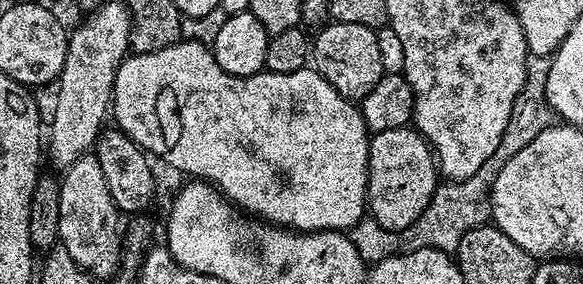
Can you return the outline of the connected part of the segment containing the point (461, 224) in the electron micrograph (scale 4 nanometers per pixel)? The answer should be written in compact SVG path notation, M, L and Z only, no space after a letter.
M530 56L526 61L523 91L519 91L515 99L515 107L511 111L507 131L503 131L503 139L499 139L499 147L495 147L495 155L491 155L491 159L487 159L487 163L483 163L483 167L479 167L475 175L462 181L438 184L435 195L431 203L427 203L423 215L419 215L419 219L415 219L411 227L402 229L399 233L383 228L379 222L368 215L362 217L360 223L353 226L351 230L353 242L366 262L376 263L400 253L410 253L413 249L442 249L447 254L456 254L459 239L463 239L467 231L471 231L486 220L487 194L492 189L493 180L499 175L499 171L503 171L507 159L523 151L523 147L527 147L527 143L531 143L535 135L539 135L539 131L548 129L554 124L553 108L545 98L549 63L549 57Z

